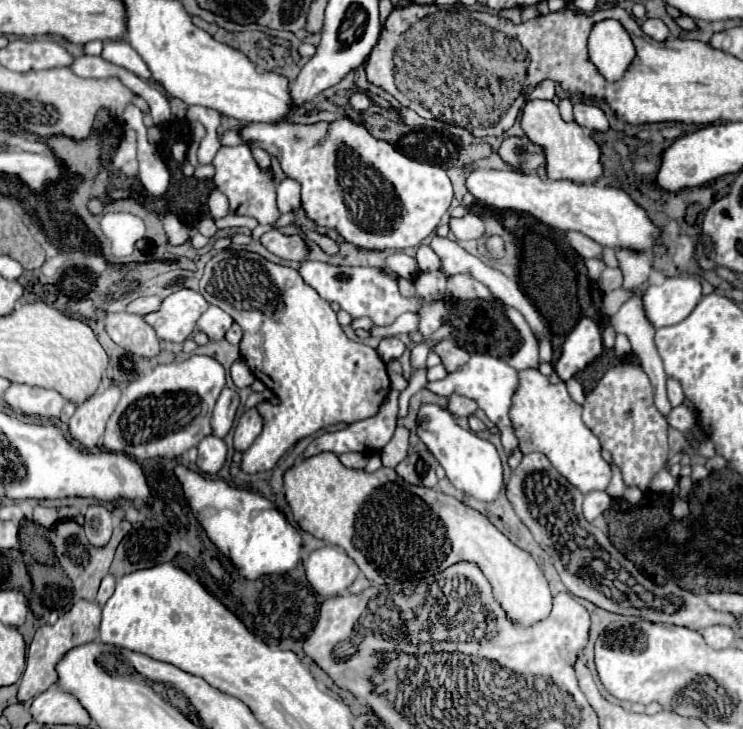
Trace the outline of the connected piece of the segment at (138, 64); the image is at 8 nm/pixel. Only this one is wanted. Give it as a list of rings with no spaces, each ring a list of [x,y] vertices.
[[[118,39],[118,41],[106,41],[104,43],[104,51],[102,51],[102,59],[106,59],[106,61],[110,61],[110,63],[114,63],[114,65],[120,65],[120,67],[124,67],[124,69],[128,69],[128,71],[132,71],[132,73],[136,73],[140,79],[146,79],[146,81],[152,81],[152,83],[156,83],[154,79],[152,79],[152,73],[148,71],[148,65],[140,59],[140,55],[130,47],[130,43],[126,41],[126,39]]]

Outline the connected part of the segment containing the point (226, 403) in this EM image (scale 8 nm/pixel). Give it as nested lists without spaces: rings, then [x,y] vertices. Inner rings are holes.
[[[224,387],[218,401],[216,401],[216,407],[214,407],[214,413],[212,413],[212,433],[220,439],[226,437],[226,433],[232,429],[232,423],[234,423],[234,417],[236,417],[236,409],[238,409],[240,401],[238,401],[238,393],[234,389],[228,389]]]

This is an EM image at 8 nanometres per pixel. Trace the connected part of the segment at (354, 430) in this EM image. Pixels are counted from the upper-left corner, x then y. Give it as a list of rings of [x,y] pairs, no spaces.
[[[392,389],[390,395],[386,397],[384,405],[380,407],[378,415],[370,417],[370,419],[364,419],[364,421],[358,421],[358,423],[352,423],[344,429],[338,429],[338,431],[330,431],[330,433],[324,433],[322,437],[316,437],[304,451],[304,457],[312,457],[312,455],[318,455],[318,453],[324,453],[324,451],[330,451],[330,453],[348,453],[348,451],[358,451],[358,453],[366,453],[366,455],[372,455],[374,451],[382,449],[394,435],[394,429],[396,429],[396,419],[398,419],[398,391]]]

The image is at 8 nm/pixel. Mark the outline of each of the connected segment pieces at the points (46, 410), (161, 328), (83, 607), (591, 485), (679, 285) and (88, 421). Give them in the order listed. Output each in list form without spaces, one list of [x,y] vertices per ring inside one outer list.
[[[16,383],[8,387],[8,391],[4,393],[4,401],[12,409],[20,409],[26,415],[38,415],[48,419],[60,417],[60,411],[66,403],[64,397],[56,391],[30,387],[30,385],[16,385]]]
[[[182,287],[162,299],[160,309],[142,315],[160,341],[182,343],[194,331],[196,321],[208,309],[208,301],[196,291]]]
[[[76,601],[72,603],[72,607],[58,617],[58,621],[54,625],[42,625],[40,629],[36,629],[32,643],[26,649],[26,669],[24,675],[20,679],[20,689],[18,689],[18,701],[30,701],[36,693],[46,691],[50,685],[56,683],[56,663],[64,657],[66,651],[70,651],[72,647],[90,643],[98,637],[98,625],[100,625],[100,613],[102,607],[96,601]]]
[[[536,369],[520,371],[520,387],[514,395],[510,419],[522,453],[544,453],[554,469],[582,493],[606,489],[612,477],[610,463],[602,459],[600,443],[582,423],[582,407],[572,401],[566,385],[552,385],[548,377]]]
[[[672,277],[672,279],[664,279],[660,285],[650,285],[642,295],[642,307],[644,307],[646,319],[654,327],[668,327],[668,325],[676,325],[682,319],[686,319],[700,299],[702,299],[702,287],[696,279]]]
[[[110,385],[108,389],[88,397],[84,403],[76,407],[74,415],[68,421],[70,435],[76,441],[80,441],[86,449],[94,449],[118,401],[120,401],[120,389],[116,385]]]

